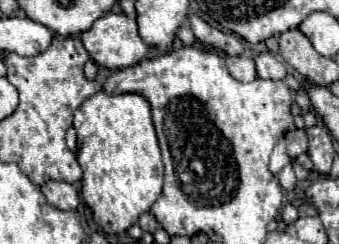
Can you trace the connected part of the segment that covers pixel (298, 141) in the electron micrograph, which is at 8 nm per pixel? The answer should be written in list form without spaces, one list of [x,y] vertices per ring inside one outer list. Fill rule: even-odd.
[[[295,130],[285,134],[285,144],[287,144],[287,154],[291,158],[297,158],[299,154],[307,152],[307,136],[303,130]]]

